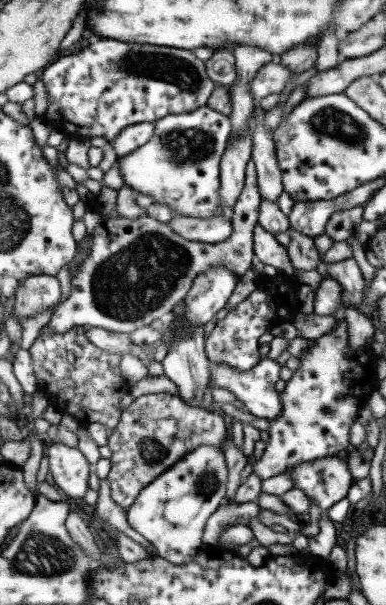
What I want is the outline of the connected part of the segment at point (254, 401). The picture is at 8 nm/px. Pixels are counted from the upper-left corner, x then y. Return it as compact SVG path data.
M263 358L257 366L253 366L247 372L239 372L239 370L227 366L225 362L211 362L211 366L209 366L209 372L211 372L209 386L217 386L217 388L225 388L225 390L233 392L235 398L245 404L245 412L269 422L283 412L281 396L275 390L275 382L279 380L279 368L281 366L275 360L267 360L267 358Z

